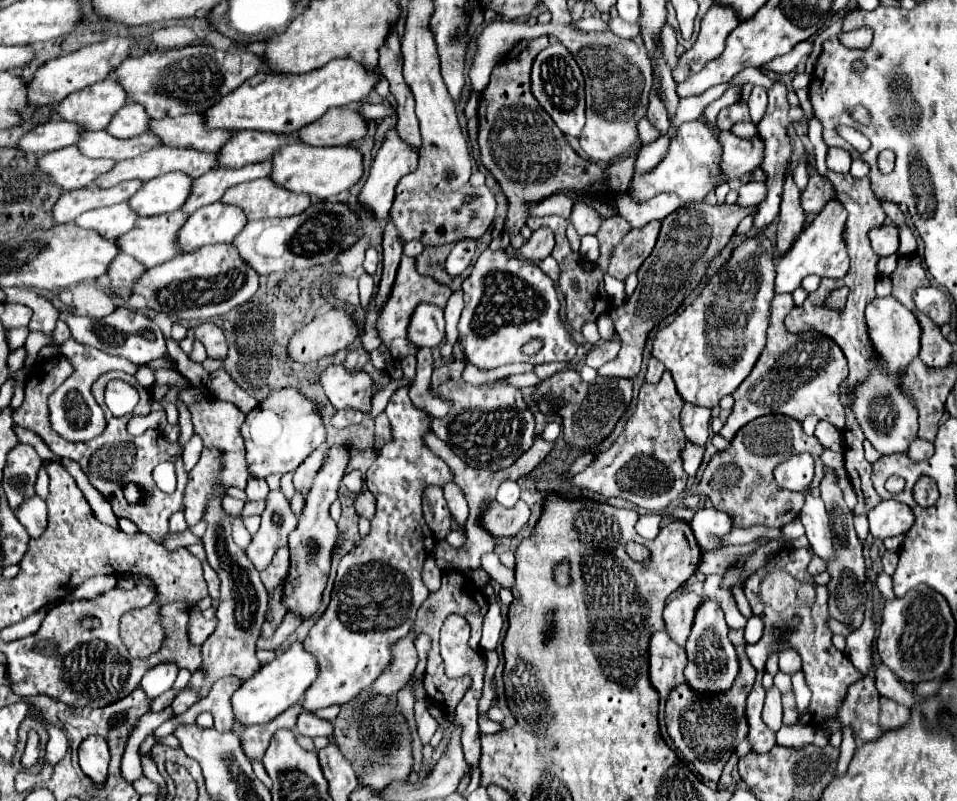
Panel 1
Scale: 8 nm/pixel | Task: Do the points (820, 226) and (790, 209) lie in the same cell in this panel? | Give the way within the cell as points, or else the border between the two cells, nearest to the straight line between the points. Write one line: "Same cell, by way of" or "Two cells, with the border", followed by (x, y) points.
Two cells, with the border (775, 255), (782, 256), (782, 254), (788, 253), (795, 237), (807, 224)

